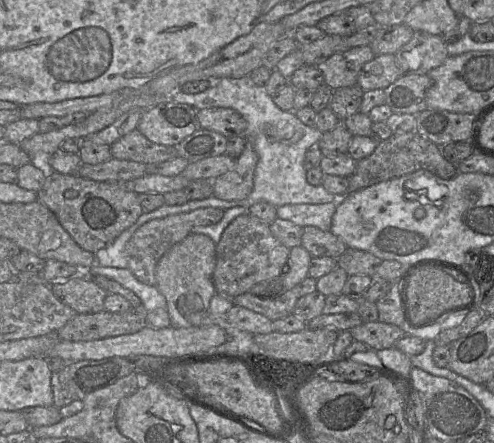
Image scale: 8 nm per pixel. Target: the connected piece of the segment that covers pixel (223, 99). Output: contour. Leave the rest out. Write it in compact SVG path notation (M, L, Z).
M249 76L214 80L208 89L196 94L179 92L154 96L166 97L166 101L188 104L198 110L229 108L239 112L246 121L244 137L258 154L253 189L248 197L242 201L227 201L212 196L203 200L190 200L181 205L163 205L154 211L143 213L131 227L122 232L111 244L94 254L95 264L102 267L128 269L125 246L140 226L153 219L187 213L200 208L221 209L224 211L224 216L219 223L210 226L197 226L191 232L192 234L204 234L217 244L226 227L236 217L248 214L248 207L258 201L268 202L275 207L290 204L337 202L338 197L329 193L322 185L313 186L306 180L307 171L304 167L306 152L310 147L318 145L323 133L316 127L303 124L294 112L285 112L278 108L264 87L257 86Z

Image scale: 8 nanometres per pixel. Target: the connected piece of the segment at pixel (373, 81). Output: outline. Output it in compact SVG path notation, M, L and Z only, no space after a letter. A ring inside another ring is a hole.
M395 54L376 55L366 63L358 77L358 86L364 91L385 89L402 76Z

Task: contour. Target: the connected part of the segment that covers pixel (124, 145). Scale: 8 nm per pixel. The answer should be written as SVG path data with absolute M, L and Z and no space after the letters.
M137 130L124 135L110 148L112 158L144 164L162 163L178 157L176 147L155 144Z

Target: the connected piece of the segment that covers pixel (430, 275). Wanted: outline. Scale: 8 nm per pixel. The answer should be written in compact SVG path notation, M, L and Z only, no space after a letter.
M422 267L414 270L408 277L403 288L406 321L412 326L426 326L439 315L447 315L451 310L461 310L471 305L475 300L473 286L465 281L463 275L450 269Z

